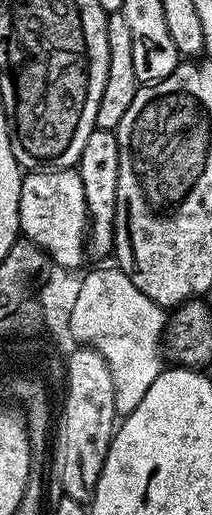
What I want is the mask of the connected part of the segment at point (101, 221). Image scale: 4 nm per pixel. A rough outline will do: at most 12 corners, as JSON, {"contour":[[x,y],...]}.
{"contour":[[96,127],[75,166],[89,227],[85,254],[114,255],[116,131]]}

